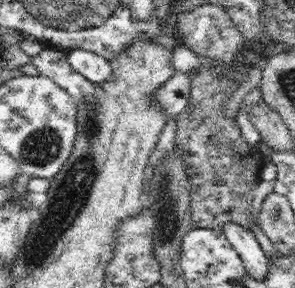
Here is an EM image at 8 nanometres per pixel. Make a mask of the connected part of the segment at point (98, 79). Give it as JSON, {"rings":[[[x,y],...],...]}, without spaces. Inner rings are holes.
{"rings":[[[86,49],[64,51],[69,64],[92,83],[102,83],[112,77],[112,66],[105,57]]]}

